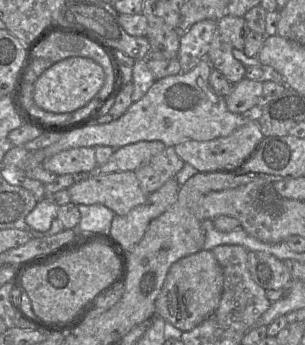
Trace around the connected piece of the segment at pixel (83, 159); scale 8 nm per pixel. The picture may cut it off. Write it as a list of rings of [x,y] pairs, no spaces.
[[[93,147],[61,151],[43,162],[43,167],[56,175],[87,174],[97,166]]]

